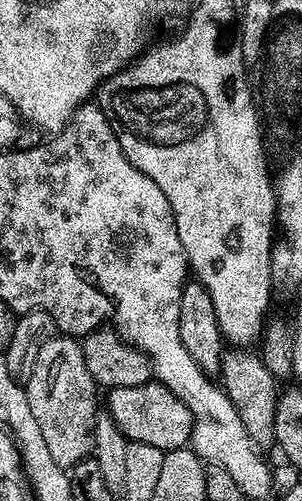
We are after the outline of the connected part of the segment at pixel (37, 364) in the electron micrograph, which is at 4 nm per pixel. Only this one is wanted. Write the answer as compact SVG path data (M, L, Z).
M58 334L46 342L39 350L24 389L30 412L49 447L50 458L65 470L87 459L93 453L98 385L93 382L90 370L86 367L79 341L67 334Z

